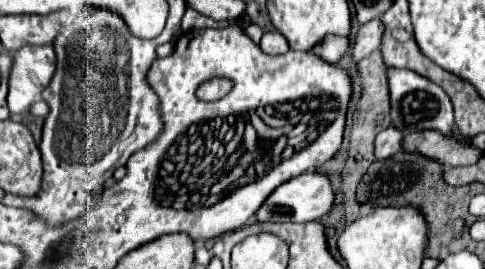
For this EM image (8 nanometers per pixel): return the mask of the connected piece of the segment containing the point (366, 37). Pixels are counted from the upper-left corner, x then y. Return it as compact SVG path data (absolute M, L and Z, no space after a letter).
M377 19L359 27L359 31L357 31L357 35L355 35L353 43L351 43L351 59L353 59L353 63L359 63L367 55L371 55L375 49L379 49L381 33L383 33L383 25Z

